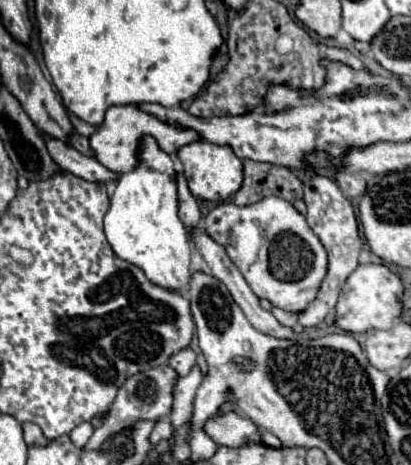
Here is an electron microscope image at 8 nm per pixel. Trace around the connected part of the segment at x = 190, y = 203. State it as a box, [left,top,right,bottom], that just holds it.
[177,173,201,229]

